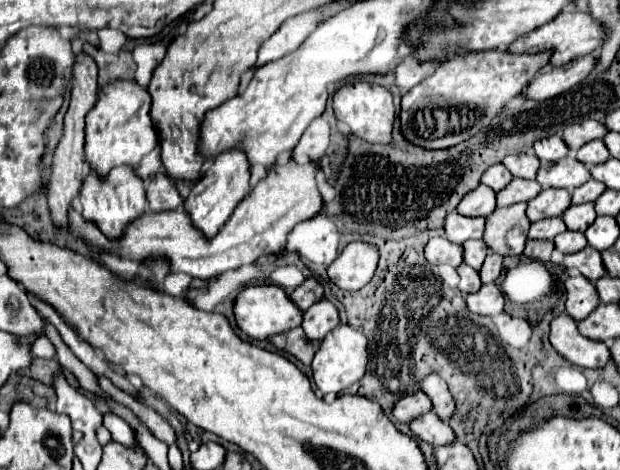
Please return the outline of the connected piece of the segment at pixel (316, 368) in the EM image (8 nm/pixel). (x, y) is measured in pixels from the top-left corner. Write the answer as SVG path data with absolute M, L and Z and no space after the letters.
M338 326L326 334L320 342L320 348L312 360L312 376L322 394L340 394L350 384L358 382L366 372L366 358L368 358L368 340L362 332L350 326Z

